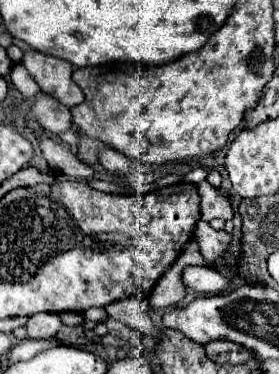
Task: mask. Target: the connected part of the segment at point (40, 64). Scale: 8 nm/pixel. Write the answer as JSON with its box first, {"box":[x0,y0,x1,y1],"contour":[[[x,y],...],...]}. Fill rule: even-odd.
{"box":[22,50,84,108],"contour":[[[28,50],[22,58],[22,64],[30,72],[30,76],[38,82],[40,90],[60,100],[64,106],[72,108],[84,102],[82,90],[72,80],[74,68],[60,58],[40,54],[36,50]]]}

